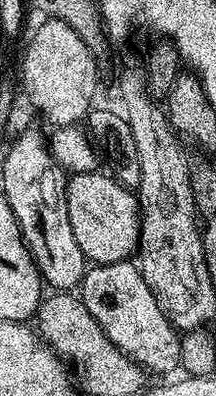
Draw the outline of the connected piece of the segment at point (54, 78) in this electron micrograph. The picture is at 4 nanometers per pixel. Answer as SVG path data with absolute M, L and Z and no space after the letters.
M45 19L42 25L33 33L29 46L25 49L25 58L21 61L21 81L25 84L25 93L29 101L41 112L45 121L52 123L81 123L85 114L94 104L93 96L97 93L97 71L99 64L88 50L88 44L61 20Z

